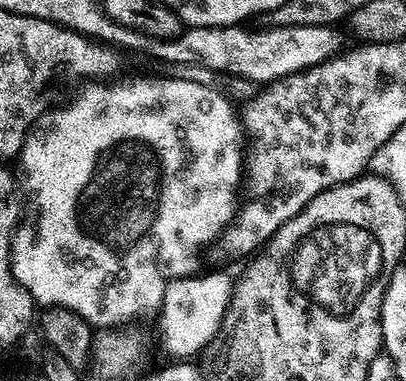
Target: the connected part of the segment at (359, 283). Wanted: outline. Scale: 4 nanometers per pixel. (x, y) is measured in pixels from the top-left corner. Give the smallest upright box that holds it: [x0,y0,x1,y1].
[283,220,385,320]

